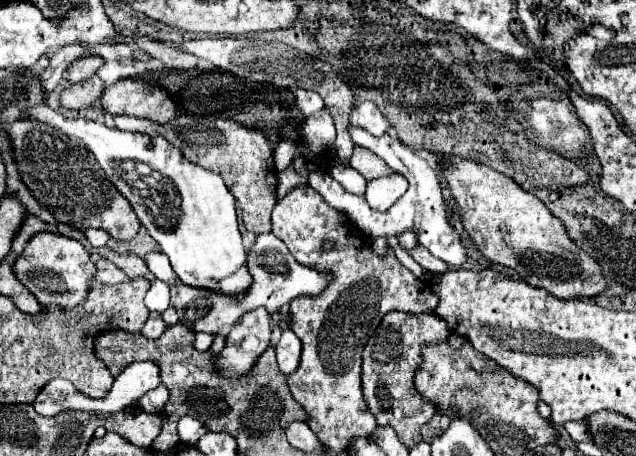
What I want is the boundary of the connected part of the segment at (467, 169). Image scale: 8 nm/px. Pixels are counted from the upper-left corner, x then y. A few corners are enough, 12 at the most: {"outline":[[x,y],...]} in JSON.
{"outline":[[443,156],[487,260],[565,300],[605,290],[599,264],[541,200]]}

